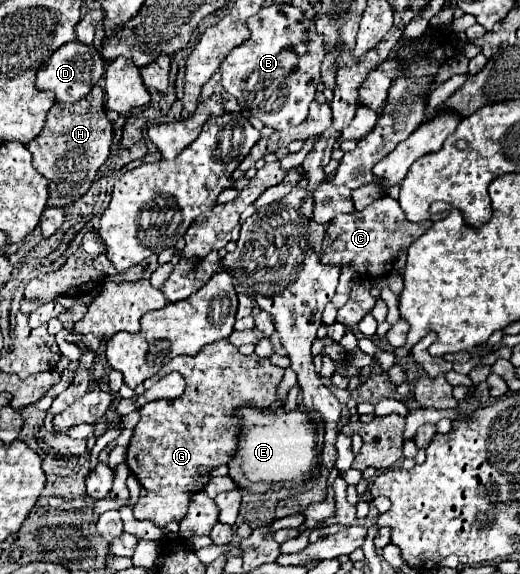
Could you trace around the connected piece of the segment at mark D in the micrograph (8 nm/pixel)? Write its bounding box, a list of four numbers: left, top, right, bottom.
[36,42,102,102]

